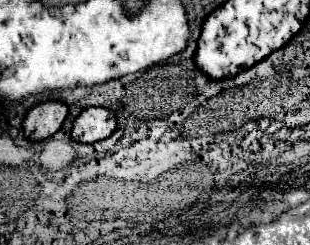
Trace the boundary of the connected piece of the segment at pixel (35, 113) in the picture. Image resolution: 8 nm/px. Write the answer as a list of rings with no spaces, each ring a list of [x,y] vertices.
[[[40,103],[30,109],[24,119],[24,137],[28,141],[42,141],[52,137],[68,115],[68,107],[64,103]]]

